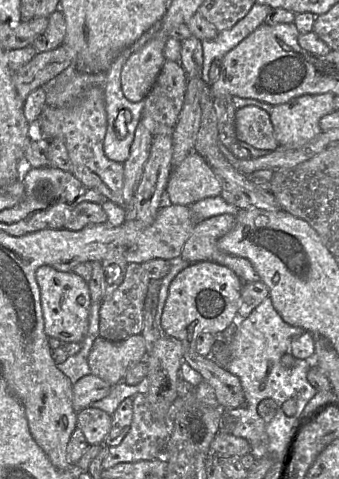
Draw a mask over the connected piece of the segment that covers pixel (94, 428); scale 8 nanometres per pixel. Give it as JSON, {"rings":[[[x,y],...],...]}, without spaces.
{"rings":[[[87,407],[77,412],[77,427],[89,445],[103,445],[111,425],[111,416],[100,409]]]}

